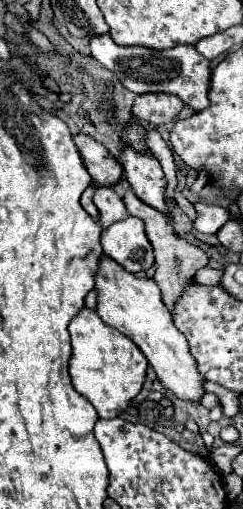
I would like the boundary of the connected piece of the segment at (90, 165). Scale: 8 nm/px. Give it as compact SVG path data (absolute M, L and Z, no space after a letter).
M85 134L73 136L73 142L75 142L75 146L83 158L83 164L87 168L87 172L91 174L95 186L111 188L121 180L123 168L109 154L109 150L103 144L95 142L91 136L85 136Z

